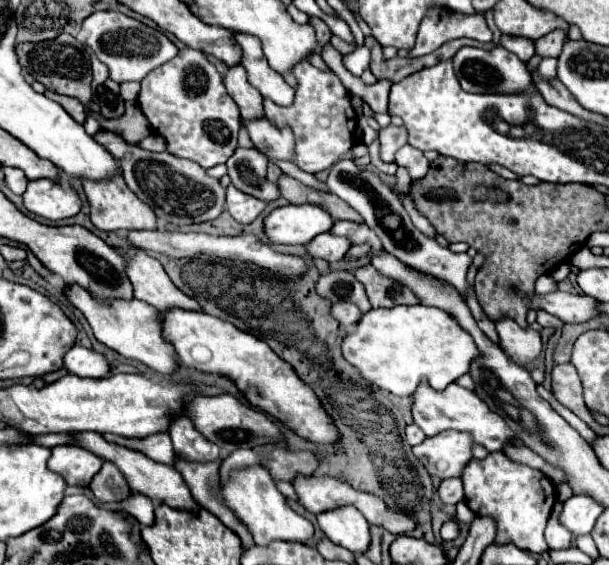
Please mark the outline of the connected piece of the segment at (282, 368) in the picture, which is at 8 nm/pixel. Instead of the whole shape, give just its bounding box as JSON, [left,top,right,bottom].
[160,308,338,442]

